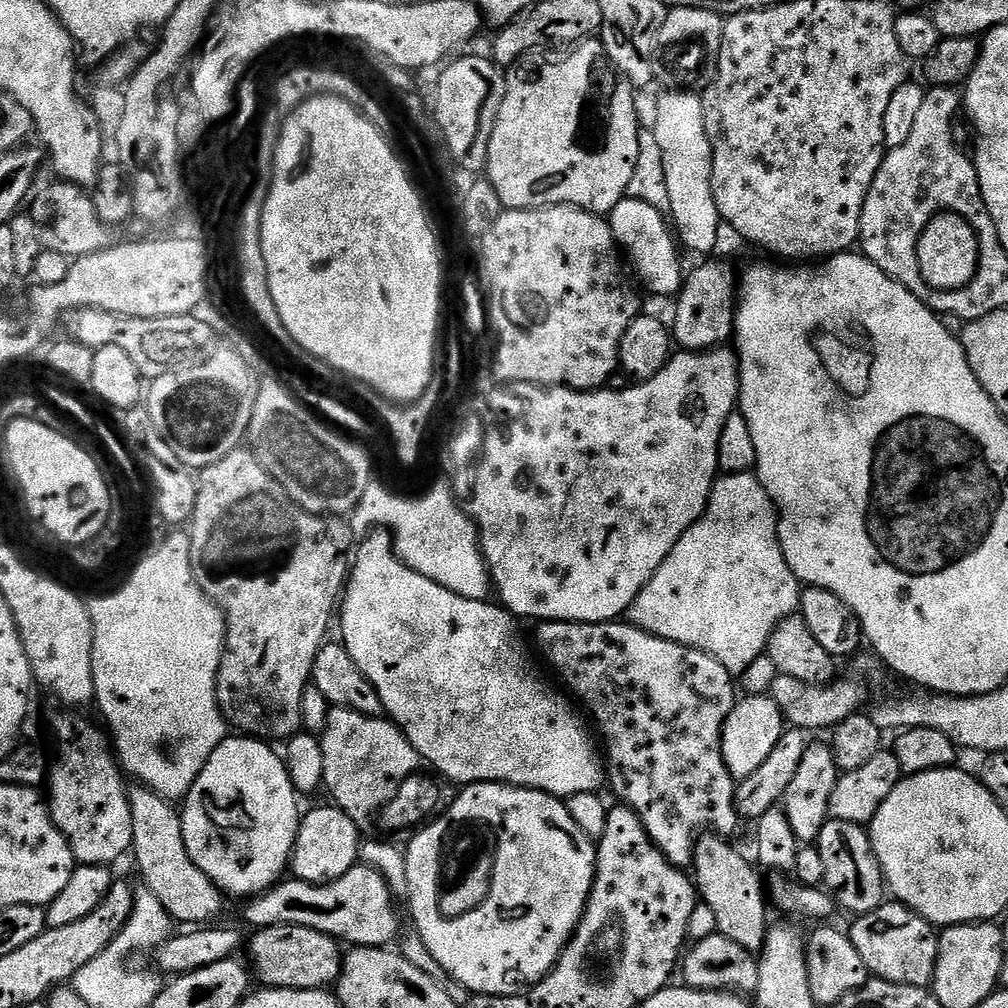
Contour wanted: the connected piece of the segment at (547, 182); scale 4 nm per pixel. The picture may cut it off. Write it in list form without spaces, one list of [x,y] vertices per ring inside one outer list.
[[[589,38],[569,52],[572,53],[557,64],[544,64],[532,72],[528,62],[521,62],[507,73],[506,94],[494,122],[494,134],[490,134],[486,169],[486,179],[497,191],[505,209],[569,204],[585,212],[608,214],[628,195],[642,131],[633,89],[614,71],[612,60],[599,39]]]

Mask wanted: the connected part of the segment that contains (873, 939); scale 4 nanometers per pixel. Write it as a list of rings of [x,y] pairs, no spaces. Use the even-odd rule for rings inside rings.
[[[885,902],[870,914],[855,917],[851,922],[850,935],[854,946],[875,979],[918,988],[931,985],[940,941],[937,929],[917,912],[899,902]]]

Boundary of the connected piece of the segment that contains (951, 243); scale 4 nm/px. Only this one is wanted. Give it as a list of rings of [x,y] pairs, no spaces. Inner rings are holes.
[[[968,216],[926,218],[916,236],[916,270],[924,290],[928,290],[928,296],[972,292],[976,278],[982,274],[982,236],[974,226],[974,222]],[[936,274],[946,274],[946,288],[944,288],[944,278],[938,280],[934,278]],[[948,274],[950,274],[950,292],[948,292]]]

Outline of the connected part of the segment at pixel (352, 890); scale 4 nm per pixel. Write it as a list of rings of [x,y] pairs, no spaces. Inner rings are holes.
[[[357,866],[329,884],[307,884],[295,878],[285,879],[248,900],[244,920],[253,924],[251,927],[256,930],[283,924],[306,926],[333,936],[348,946],[382,948],[391,945],[392,939],[397,939],[396,931],[400,928],[396,904],[392,899],[394,893],[378,869]]]

